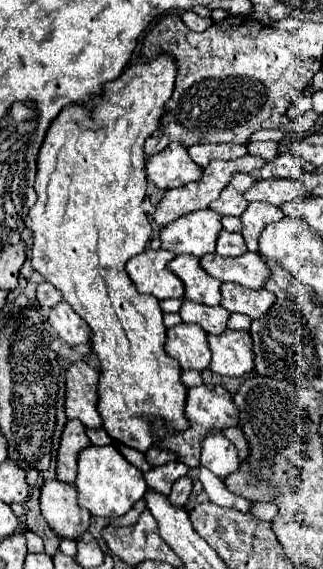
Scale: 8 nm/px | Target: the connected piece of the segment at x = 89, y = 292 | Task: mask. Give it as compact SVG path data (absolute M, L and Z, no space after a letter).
M170 56L154 58L148 64L136 62L120 78L104 84L102 94L94 98L92 106L66 106L54 118L40 148L36 172L38 200L28 212L28 226L34 232L32 268L62 292L64 300L92 330L92 350L100 360L98 412L104 420L104 430L114 442L124 442L138 452L154 444L150 424L156 416L166 418L176 430L188 428L184 418L186 386L180 382L180 364L164 350L166 328L162 324L162 310L156 298L136 292L126 272L128 260L144 252L152 234L150 220L142 210L146 198L142 146L156 130L164 102L172 96L174 72L176 64Z

